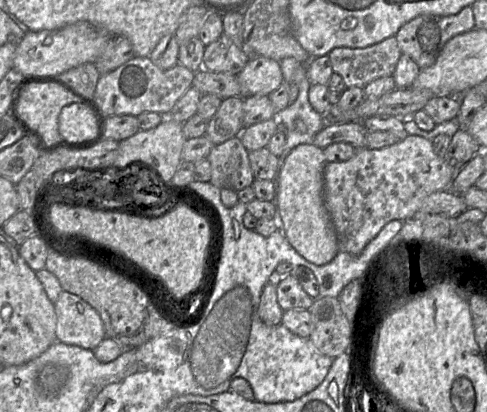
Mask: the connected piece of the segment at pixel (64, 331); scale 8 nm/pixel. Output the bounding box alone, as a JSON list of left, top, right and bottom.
[54,291,105,351]

